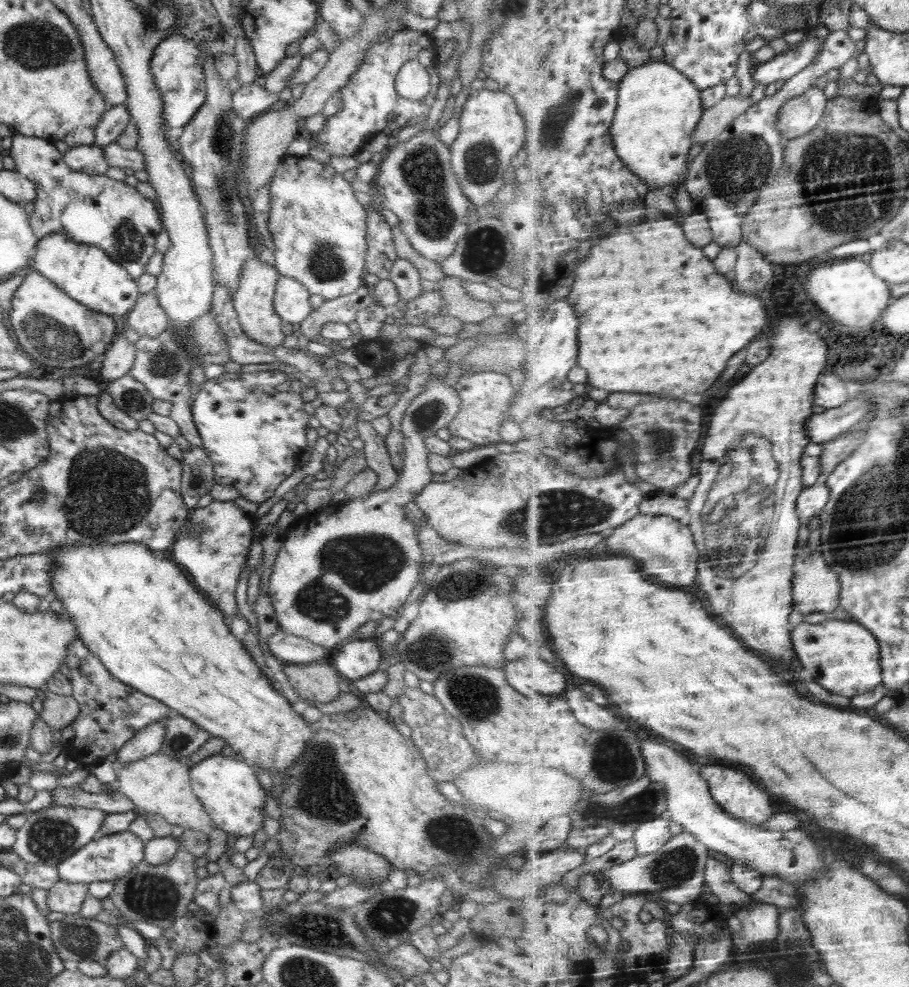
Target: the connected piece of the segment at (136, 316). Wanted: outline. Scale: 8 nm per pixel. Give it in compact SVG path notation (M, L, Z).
M155 290L140 294L127 315L127 325L136 330L139 336L156 338L167 329L169 324L168 315L158 302Z

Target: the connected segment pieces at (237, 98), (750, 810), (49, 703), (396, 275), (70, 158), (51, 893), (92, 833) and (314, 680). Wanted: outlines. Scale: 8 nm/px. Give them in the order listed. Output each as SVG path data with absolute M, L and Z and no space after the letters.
M260 80L241 85L232 93L233 109L243 118L252 121L256 116L279 106L279 96L270 94Z
M724 764L703 766L700 769L706 780L709 780L715 799L728 812L755 825L763 824L776 814L770 794L754 784L754 780L746 772Z
M45 692L43 709L39 717L48 724L52 731L62 731L78 716L79 702L72 696L54 692Z
M397 257L388 279L396 285L401 304L414 300L423 291L420 285L420 275L407 259Z
M96 144L70 147L63 159L70 168L90 175L105 175L109 167L103 150Z
M59 881L48 890L48 908L50 911L59 912L63 915L76 916L87 894L87 884L72 884Z
M51 805L26 814L27 821L17 830L15 843L10 850L30 864L57 866L60 861L71 857L79 848L94 840L101 829L107 813L81 806Z
M321 661L308 664L283 664L292 690L302 698L320 702L321 706L332 700L340 699L340 681L343 680L337 670Z

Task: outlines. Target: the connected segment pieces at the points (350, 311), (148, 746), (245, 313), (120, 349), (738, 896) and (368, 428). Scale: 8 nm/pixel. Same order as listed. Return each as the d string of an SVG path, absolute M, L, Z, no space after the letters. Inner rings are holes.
M362 286L346 296L338 296L332 300L325 300L322 305L313 311L301 322L300 334L315 340L326 322L351 324L356 315L372 302L371 287Z
M163 721L154 722L139 730L117 750L115 767L156 754L161 749L165 734Z
M257 255L243 264L238 290L233 293L233 305L242 330L252 340L267 346L283 344L285 337L282 332L284 321L276 314L273 305L276 283L280 277L281 274L273 264L260 261Z
M125 333L114 336L114 341L100 358L102 367L99 369L102 382L112 382L129 374L135 361L135 344L126 339Z
M708 858L706 882L712 890L712 894L716 895L725 905L741 906L741 908L757 902L748 892L738 887L732 878L730 869L725 860Z
M357 420L356 431L365 443L364 460L366 460L367 468L371 469L378 478L377 488L370 493L390 489L396 484L399 472L390 464L385 440L376 433L371 422L368 421Z

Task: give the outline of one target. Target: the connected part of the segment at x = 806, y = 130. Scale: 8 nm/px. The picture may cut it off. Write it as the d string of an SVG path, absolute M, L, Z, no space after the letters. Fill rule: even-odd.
M818 87L794 97L781 110L777 127L789 139L798 139L814 131L821 123L831 99Z

